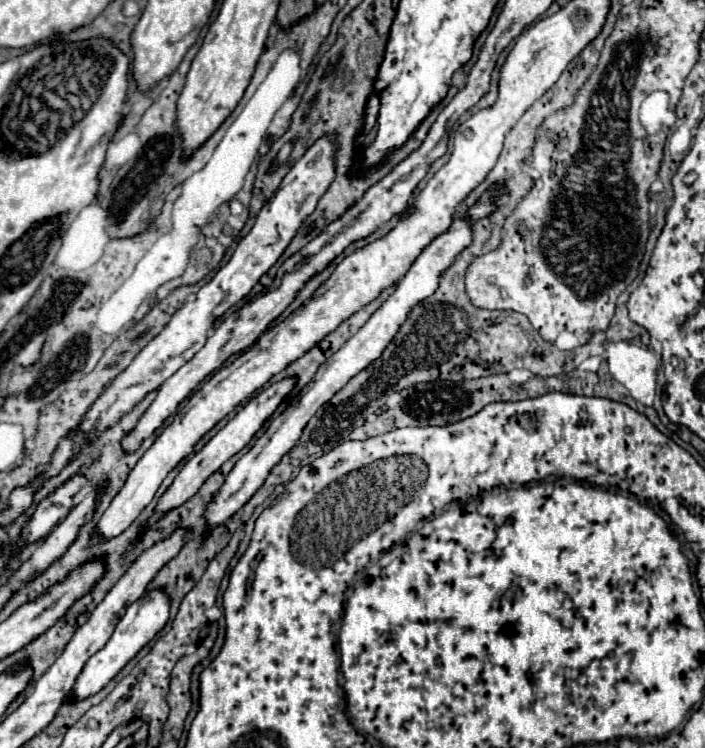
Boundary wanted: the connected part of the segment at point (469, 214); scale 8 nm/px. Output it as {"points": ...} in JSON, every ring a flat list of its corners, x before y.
{"points":[[498,180,492,186,488,186,474,204,466,206,466,210,462,214,454,216,454,224,450,224,450,228,446,232,442,232,442,236,438,236,438,240,434,240,434,244,430,244,430,248,426,248,426,252,422,252,422,256,418,256,418,260,414,260,414,268,410,268,410,272,406,272,406,276,400,280,396,290,388,296,388,300,370,316,370,320,332,358,328,358,318,368,314,380,302,388,300,396,294,398,290,402,290,406,278,418,274,418,270,428,256,440,256,444,238,460,234,470,228,474,218,496,214,498,214,502,206,510,208,526,218,526,226,518,230,518,236,510,240,510,252,498,252,494,264,484,272,466,276,466,280,462,280,458,298,442,304,426,318,412,318,408,322,408,322,404,330,402,330,398,338,390,342,390,350,378,354,378,358,372,366,370,374,360,378,360,378,356,386,350,390,340,394,340,394,336,398,334,398,328,408,320,408,314,412,312,412,308,418,306,422,300,426,300,428,296,432,296,438,290,442,272,446,272,446,268,450,268,450,264,454,264,456,256,472,244,474,224,480,218,488,218,498,210,498,200,504,196,504,192,506,192,506,180]]}

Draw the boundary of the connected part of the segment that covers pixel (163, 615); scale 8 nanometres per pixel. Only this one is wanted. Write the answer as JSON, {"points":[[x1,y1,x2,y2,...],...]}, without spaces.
{"points":[[154,588,154,590,146,592,140,600,136,600,126,610,126,614,120,618,108,644,86,662,84,670,80,672,80,676,72,688,74,696,78,700,84,700,84,698,100,692,126,666,126,662,132,660,140,652,140,648,144,648,166,626,168,618,170,618,170,596,166,596,166,592,162,592,162,588]]}

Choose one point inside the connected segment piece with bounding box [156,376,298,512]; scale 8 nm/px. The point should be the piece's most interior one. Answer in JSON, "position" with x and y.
{"position":[239,431]}

